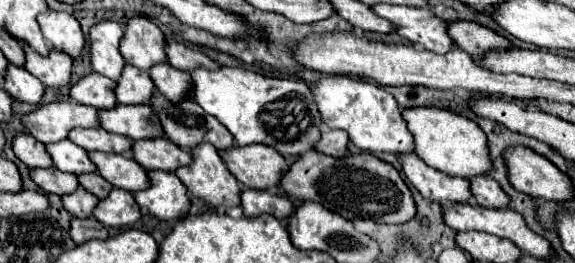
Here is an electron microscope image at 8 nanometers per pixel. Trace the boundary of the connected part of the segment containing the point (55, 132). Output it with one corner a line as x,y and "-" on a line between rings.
76,101
40,105
34,113
26,115
22,121
30,131
30,135
46,145
64,141
68,133
76,127
100,127
98,109
80,105

